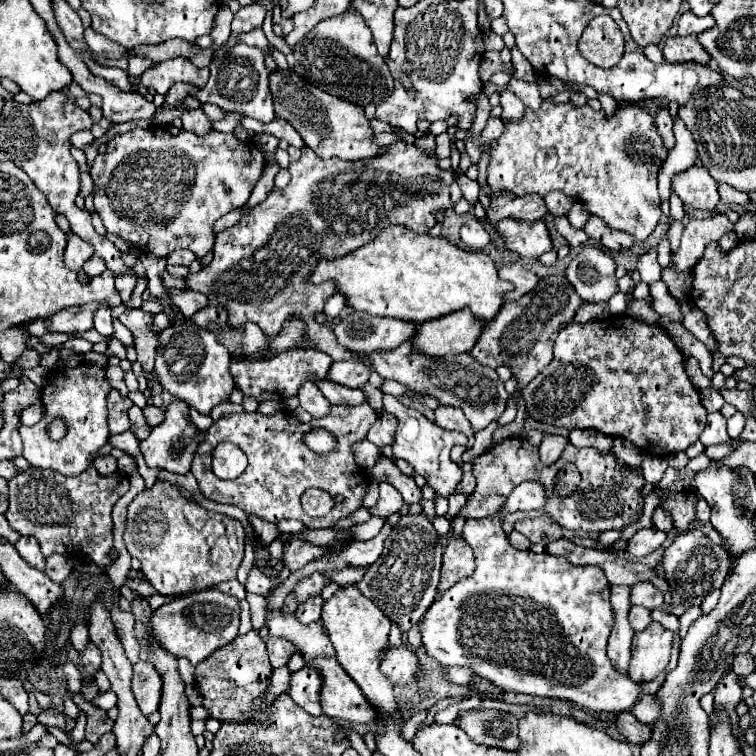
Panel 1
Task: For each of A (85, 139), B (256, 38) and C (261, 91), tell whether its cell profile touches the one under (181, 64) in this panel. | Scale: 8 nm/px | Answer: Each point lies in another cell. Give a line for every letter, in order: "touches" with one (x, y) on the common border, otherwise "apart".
A: apart
B: apart
C: touches (207, 79)

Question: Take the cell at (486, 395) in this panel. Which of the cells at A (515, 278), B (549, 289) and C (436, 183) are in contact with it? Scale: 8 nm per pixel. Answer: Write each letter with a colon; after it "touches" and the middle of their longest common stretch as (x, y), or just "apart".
A: apart
B: touches (479, 363)
C: touches (367, 362)

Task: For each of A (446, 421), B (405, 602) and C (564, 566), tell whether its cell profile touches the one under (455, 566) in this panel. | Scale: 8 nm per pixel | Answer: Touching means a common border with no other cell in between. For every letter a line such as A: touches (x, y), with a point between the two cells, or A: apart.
A: apart
B: touches (440, 569)
C: touches (469, 575)

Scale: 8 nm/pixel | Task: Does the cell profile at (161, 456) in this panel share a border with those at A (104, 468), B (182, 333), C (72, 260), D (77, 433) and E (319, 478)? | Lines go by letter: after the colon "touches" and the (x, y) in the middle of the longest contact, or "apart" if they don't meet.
A: apart
B: touches (183, 400)
C: apart
D: apart
E: touches (193, 457)

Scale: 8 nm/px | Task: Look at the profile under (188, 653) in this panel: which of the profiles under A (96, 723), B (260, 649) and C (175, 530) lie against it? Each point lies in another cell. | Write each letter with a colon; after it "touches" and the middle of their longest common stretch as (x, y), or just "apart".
A: apart
B: touches (216, 650)
C: touches (193, 591)

